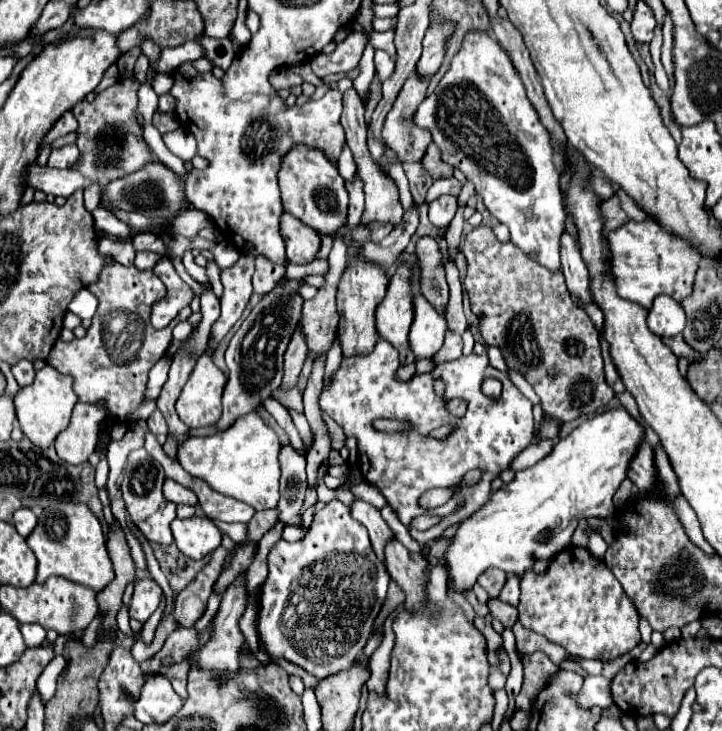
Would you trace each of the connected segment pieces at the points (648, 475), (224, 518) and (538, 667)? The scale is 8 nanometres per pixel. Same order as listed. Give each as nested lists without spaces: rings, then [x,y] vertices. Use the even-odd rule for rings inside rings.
[[[641,442],[631,458],[627,478],[633,480],[639,490],[649,490],[649,486],[653,486],[653,448],[647,442]]]
[[[151,432],[145,434],[145,448],[165,468],[165,476],[173,478],[175,482],[183,484],[185,488],[189,488],[197,494],[199,506],[209,518],[221,520],[221,522],[249,522],[253,518],[255,510],[249,504],[239,502],[229,496],[221,496],[215,490],[211,490],[211,486],[205,480],[195,478],[189,472],[185,472],[177,458],[171,458],[165,454],[163,446],[155,440],[155,436]]]
[[[535,652],[531,656],[523,656],[523,666],[525,666],[525,678],[523,678],[523,688],[515,696],[515,710],[529,710],[533,704],[533,698],[545,686],[545,682],[553,676],[553,670],[559,670],[557,664],[549,660],[547,654]]]

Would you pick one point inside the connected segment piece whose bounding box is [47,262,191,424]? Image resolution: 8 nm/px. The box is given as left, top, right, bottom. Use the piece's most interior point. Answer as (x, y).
(110, 364)

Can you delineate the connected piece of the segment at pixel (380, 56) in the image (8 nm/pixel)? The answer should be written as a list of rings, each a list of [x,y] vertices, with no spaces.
[[[375,50],[375,68],[377,68],[379,82],[385,82],[395,70],[395,60],[383,50]]]

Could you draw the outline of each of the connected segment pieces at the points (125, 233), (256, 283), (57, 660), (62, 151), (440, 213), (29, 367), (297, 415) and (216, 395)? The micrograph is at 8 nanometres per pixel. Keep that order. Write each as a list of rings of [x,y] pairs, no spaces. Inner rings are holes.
[[[95,208],[95,210],[93,210],[93,218],[95,218],[95,226],[97,226],[97,228],[103,228],[105,232],[111,232],[111,234],[119,236],[121,242],[129,242],[129,232],[131,232],[131,228],[129,228],[125,222],[121,222],[117,216],[109,214],[109,212],[103,210],[103,208]]]
[[[255,256],[255,274],[253,274],[253,288],[257,294],[265,294],[269,290],[273,290],[273,286],[277,284],[277,280],[285,274],[287,264],[285,266],[277,266],[273,262],[267,260],[267,256]]]
[[[57,654],[53,658],[53,662],[49,662],[49,666],[43,670],[43,674],[39,676],[37,680],[37,690],[39,690],[39,696],[41,696],[41,702],[47,704],[49,698],[53,698],[55,694],[55,684],[57,684],[57,678],[61,676],[61,672],[65,670],[67,666],[67,660],[63,658],[61,654]]]
[[[69,144],[69,146],[53,150],[47,164],[51,168],[69,168],[69,166],[73,166],[77,162],[77,158],[79,158],[79,148],[75,144]]]
[[[439,196],[437,200],[433,200],[429,204],[429,220],[437,226],[437,228],[443,228],[443,226],[449,226],[449,222],[453,220],[455,216],[455,196]]]
[[[29,360],[17,362],[17,364],[13,366],[13,376],[15,376],[15,380],[19,382],[21,388],[23,388],[23,386],[29,386],[29,384],[33,382],[33,378],[35,378],[33,362],[29,362]]]
[[[289,410],[293,423],[295,424],[301,439],[305,444],[310,442],[310,426],[303,412]]]
[[[209,344],[175,404],[181,422],[189,428],[211,426],[221,418],[221,396],[227,376],[213,364],[208,351]]]

